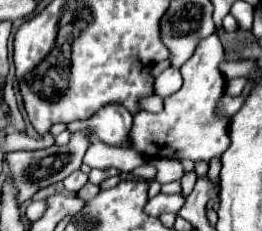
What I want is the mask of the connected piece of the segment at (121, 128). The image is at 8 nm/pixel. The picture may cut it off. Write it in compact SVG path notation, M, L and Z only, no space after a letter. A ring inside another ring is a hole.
M120 105L102 107L96 115L86 121L74 121L68 125L70 131L92 131L102 143L112 147L128 147L128 131L132 127L132 115Z

